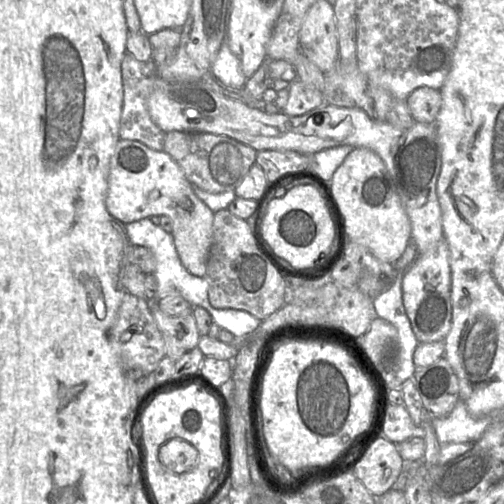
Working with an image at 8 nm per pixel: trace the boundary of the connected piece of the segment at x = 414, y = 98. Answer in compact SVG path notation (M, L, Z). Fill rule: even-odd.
M427 86L416 88L406 98L414 122L435 123L441 107L441 92Z

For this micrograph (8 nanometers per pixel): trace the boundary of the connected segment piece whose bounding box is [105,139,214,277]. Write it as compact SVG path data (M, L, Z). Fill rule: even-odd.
M120 139L109 161L105 206L108 213L124 225L154 215L168 216L182 265L194 276L205 276L214 213L195 195L192 184L169 154L152 150L136 140Z

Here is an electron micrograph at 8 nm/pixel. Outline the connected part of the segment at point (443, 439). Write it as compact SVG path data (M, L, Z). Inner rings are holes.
M458 400L445 417L432 417L432 425L440 444L477 442L484 431L494 423L492 416L473 417L466 405Z

